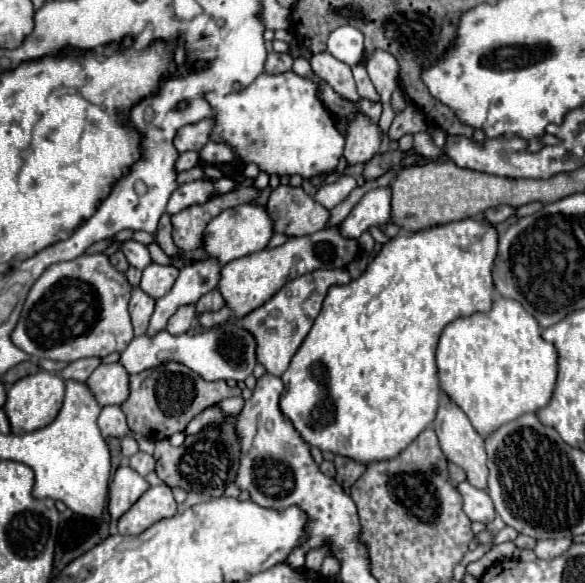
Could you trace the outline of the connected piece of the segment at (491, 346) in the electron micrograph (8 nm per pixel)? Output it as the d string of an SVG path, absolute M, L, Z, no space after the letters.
M498 296L490 312L476 312L472 316L458 318L444 328L436 350L436 364L442 394L446 394L458 408L462 408L474 430L486 438L502 424L516 420L526 412L538 412L550 402L556 386L558 354L550 342L542 340L542 328L534 316L530 316L516 300Z

